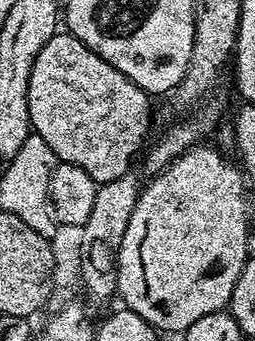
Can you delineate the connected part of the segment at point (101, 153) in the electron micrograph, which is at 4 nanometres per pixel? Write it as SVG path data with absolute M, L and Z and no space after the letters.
M59 31L52 39L48 39L48 43L40 47L36 63L32 63L32 75L28 79L28 115L31 130L44 139L44 143L48 143L59 162L83 168L97 183L111 181L131 172L133 165L130 164L133 163L138 148L147 144L150 101L151 94L136 87L136 83L132 83L128 75L116 71L112 63L100 59L100 55L80 43L80 39L76 39L69 31Z

